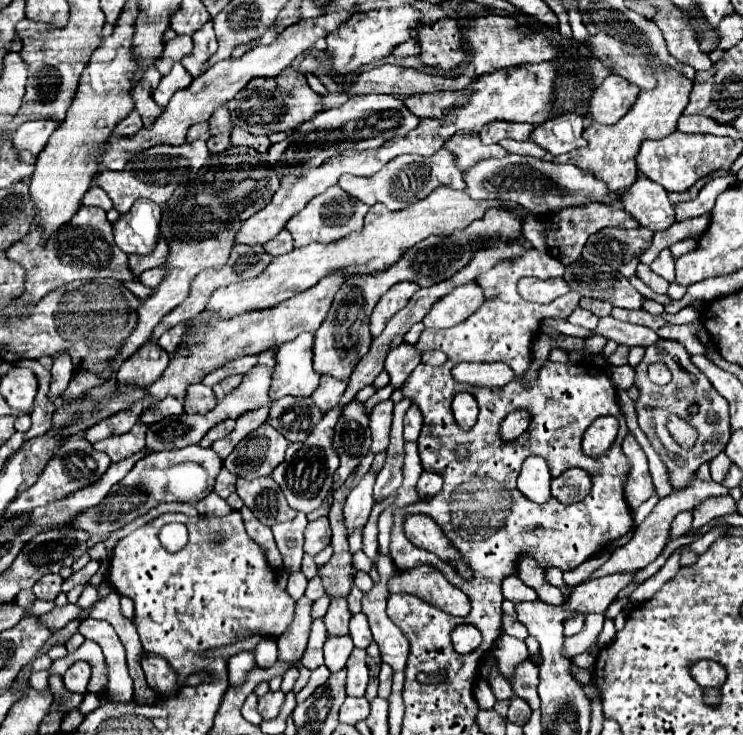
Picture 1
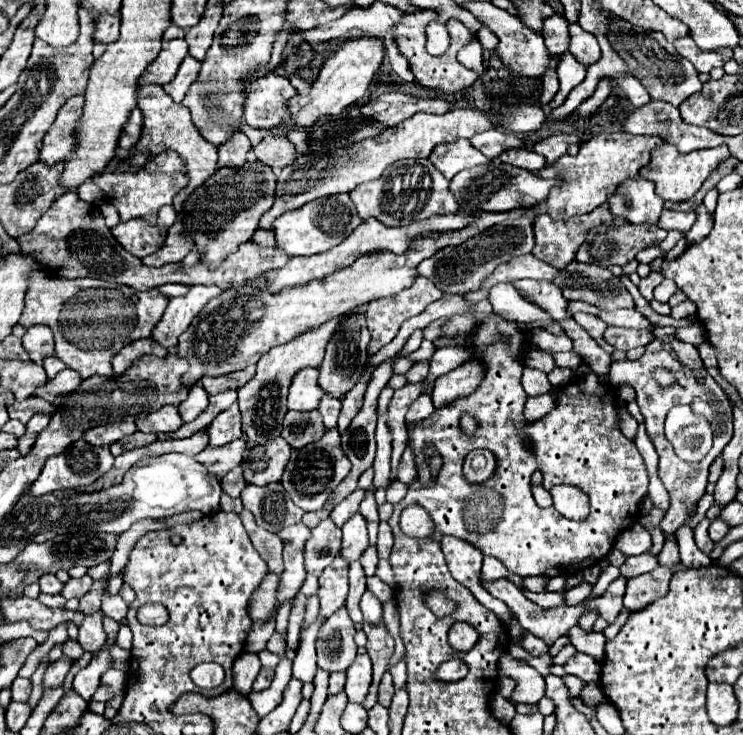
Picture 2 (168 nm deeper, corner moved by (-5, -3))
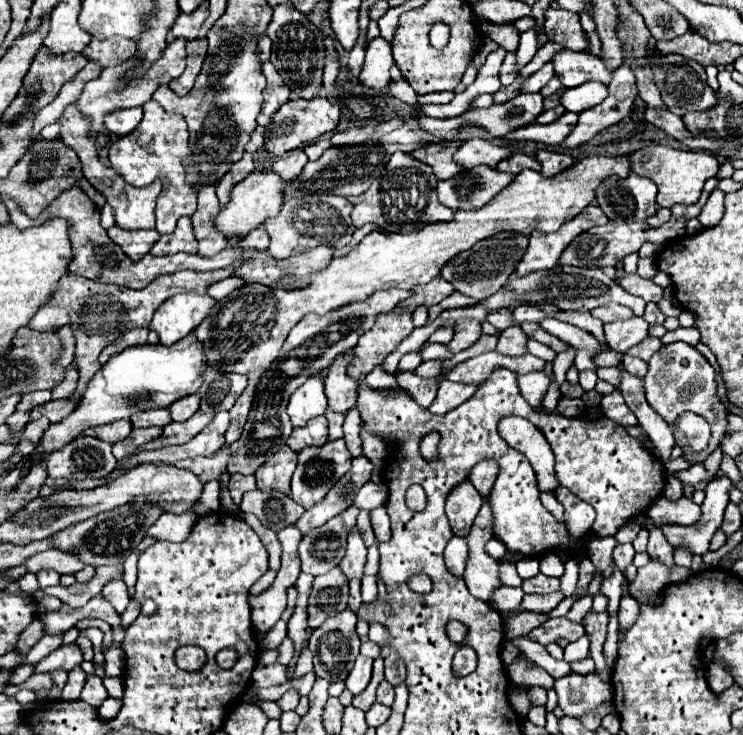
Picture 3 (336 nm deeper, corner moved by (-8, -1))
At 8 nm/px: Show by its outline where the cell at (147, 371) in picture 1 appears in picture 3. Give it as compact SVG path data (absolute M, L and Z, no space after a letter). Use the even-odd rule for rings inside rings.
M129 329L115 343L111 343L111 345L107 345L103 349L103 353L99 355L99 363L105 365L111 355L121 353L127 347L133 347L133 345L155 345L155 343L159 343L159 337L157 337L155 331L151 331L151 329Z

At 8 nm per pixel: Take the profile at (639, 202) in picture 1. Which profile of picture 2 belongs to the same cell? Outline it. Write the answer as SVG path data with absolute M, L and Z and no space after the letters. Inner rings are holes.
M640 177L622 183L618 195L610 197L608 207L630 223L656 225L664 211L664 199L654 191L654 183Z

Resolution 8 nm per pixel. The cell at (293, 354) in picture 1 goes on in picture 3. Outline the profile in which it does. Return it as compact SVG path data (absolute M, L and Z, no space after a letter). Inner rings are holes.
M309 377L289 399L287 413L293 427L305 427L311 417L323 415L327 411L327 397L323 393L323 381Z

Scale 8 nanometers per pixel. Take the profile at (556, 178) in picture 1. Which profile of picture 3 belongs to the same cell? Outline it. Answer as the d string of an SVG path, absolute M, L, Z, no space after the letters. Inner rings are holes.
M479 165L475 169L461 171L447 181L439 181L437 197L445 207L453 211L479 209L511 181L511 173L501 173L497 169L489 169L487 165Z

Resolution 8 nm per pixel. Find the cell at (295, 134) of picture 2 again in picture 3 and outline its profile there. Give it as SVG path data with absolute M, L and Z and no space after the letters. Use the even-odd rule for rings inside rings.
M321 137L315 145L305 147L305 153L307 153L309 161L313 161L313 159L319 159L319 157L329 149L329 147L331 147L331 145L329 145L329 137Z

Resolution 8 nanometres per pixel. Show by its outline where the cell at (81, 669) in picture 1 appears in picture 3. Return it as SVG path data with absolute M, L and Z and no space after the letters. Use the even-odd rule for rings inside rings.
M89 675L79 699L97 709L107 697L109 697L109 693L107 693L107 689L103 687L103 681L101 681L97 675Z

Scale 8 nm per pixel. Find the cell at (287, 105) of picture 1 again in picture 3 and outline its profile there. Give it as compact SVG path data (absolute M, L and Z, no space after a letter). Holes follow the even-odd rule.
M269 61L261 63L261 73L263 73L265 79L267 79L267 87L265 87L265 93L263 93L265 101L263 101L263 109L261 109L259 117L257 117L257 123L259 123L261 127L267 127L267 123L269 123L271 117L273 117L273 113L275 113L285 101L289 101L289 93L291 93L291 91L289 91L289 87L281 81L279 73L273 69L273 65L271 65Z

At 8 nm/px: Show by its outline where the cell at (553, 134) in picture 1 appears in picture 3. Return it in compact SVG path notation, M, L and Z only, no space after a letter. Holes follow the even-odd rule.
M547 149L537 151L535 159L541 163L541 173L545 173L545 177L553 177L565 169L569 169L573 165L573 159L565 153L553 153Z

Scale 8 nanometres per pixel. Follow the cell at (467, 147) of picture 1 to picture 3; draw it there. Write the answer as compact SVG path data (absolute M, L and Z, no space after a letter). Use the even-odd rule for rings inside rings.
M425 145L411 153L413 159L429 165L437 179L449 179L461 171L461 165L453 163L453 153L457 151L455 145Z

